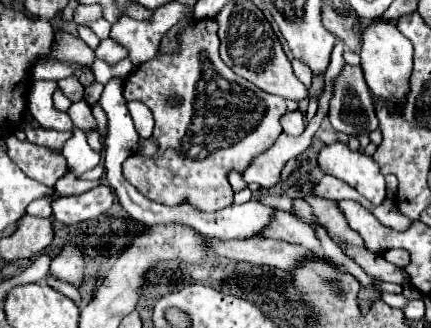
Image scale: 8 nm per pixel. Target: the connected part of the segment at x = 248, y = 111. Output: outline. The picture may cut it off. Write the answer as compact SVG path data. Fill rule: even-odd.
M212 19L198 21L198 23L190 25L190 27L182 33L182 51L180 51L178 55L158 55L158 57L150 59L148 63L140 65L140 67L138 67L130 77L126 77L126 81L124 81L124 98L126 101L142 101L142 103L152 111L155 121L152 136L156 139L159 149L153 157L144 157L144 155L138 155L138 153L136 153L136 155L130 155L130 159L126 159L126 163L122 165L122 173L124 173L124 179L126 179L130 185L134 185L144 197L148 197L148 199L152 199L152 201L158 201L158 203L164 203L164 205L176 205L176 203L180 203L180 201L188 201L188 203L192 203L192 205L196 205L196 207L200 207L200 209L204 209L204 211L216 211L216 209L228 207L228 205L232 203L232 195L234 195L234 191L232 191L232 187L230 187L230 183L228 183L228 179L226 179L226 177L228 177L228 171L236 169L236 171L242 173L242 171L246 169L246 165L248 165L258 153L266 151L266 149L278 139L278 135L282 133L282 129L280 129L280 117L282 117L286 111L298 109L298 103L296 103L296 101L288 101L288 99L282 99L282 97L278 97L278 95L270 95L270 93L258 89L256 85L248 83L246 79L238 77L238 75L236 75L228 65L224 65L224 61L220 59L220 55L218 55L218 45L220 45L220 41L218 41L218 25L216 25L216 21L212 21Z

